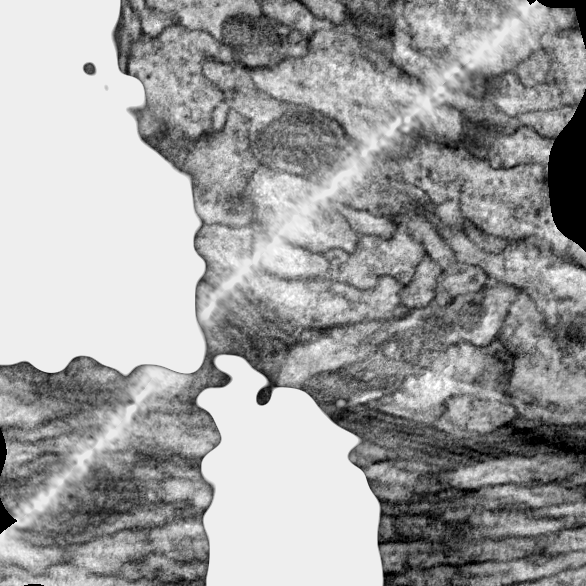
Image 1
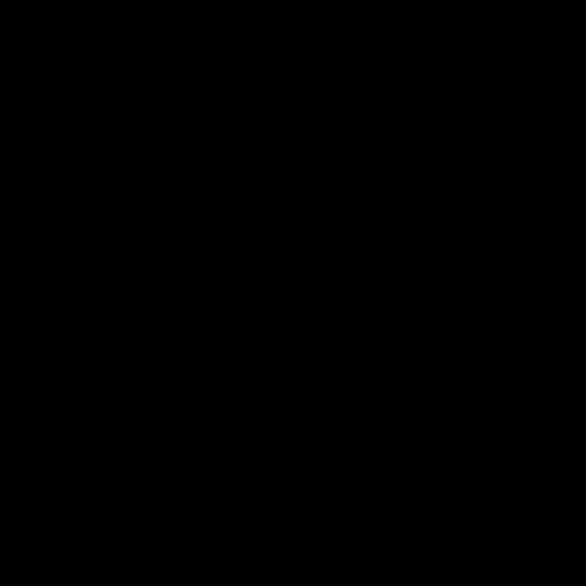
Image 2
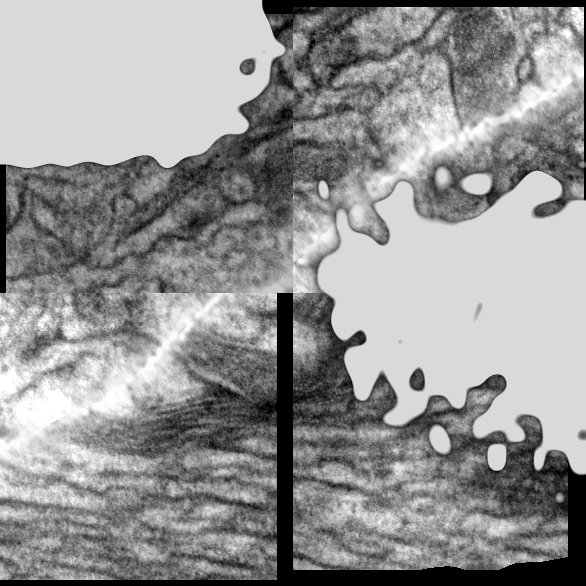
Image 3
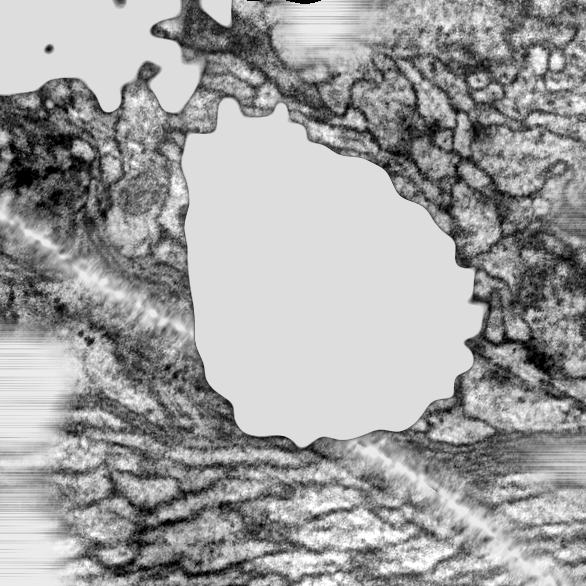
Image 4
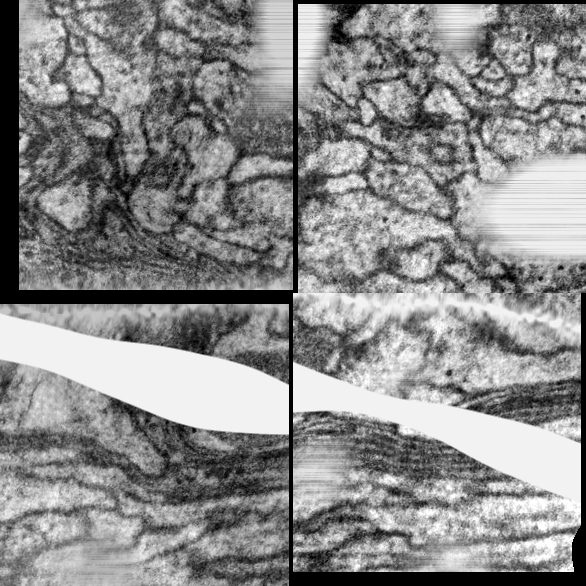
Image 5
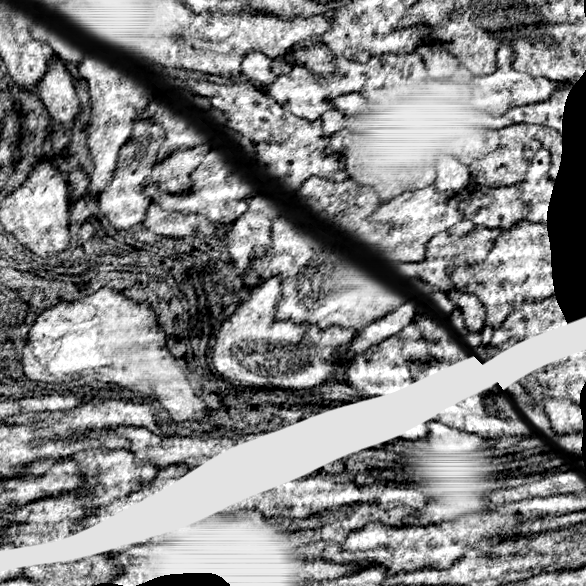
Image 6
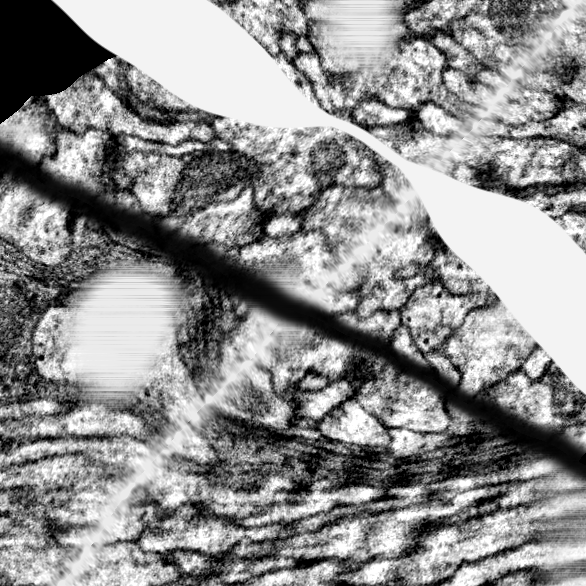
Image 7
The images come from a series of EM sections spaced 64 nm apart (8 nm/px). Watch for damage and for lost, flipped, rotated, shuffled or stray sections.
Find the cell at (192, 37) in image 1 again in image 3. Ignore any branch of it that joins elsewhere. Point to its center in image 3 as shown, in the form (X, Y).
(418, 126)

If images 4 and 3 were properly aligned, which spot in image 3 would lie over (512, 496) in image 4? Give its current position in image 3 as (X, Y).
(72, 477)

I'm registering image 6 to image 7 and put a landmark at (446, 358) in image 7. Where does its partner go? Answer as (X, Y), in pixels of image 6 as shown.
(470, 294)

